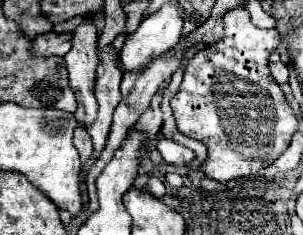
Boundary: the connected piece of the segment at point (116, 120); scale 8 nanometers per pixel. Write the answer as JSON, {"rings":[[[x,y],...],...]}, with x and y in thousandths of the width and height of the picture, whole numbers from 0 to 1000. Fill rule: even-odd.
{"rings":[[[558,217],[551,234],[498,260],[498,277],[485,277],[479,294],[459,294],[459,302],[439,302],[439,311],[413,311],[406,319],[406,353],[399,353],[399,404],[406,404],[406,430],[393,438],[393,455],[380,464],[373,481],[373,532],[366,532],[366,557],[360,557],[360,591],[353,591],[353,617],[347,634],[333,643],[333,660],[314,677],[314,694],[300,702],[300,719],[287,728],[287,804],[294,804],[294,889],[314,898],[327,889],[327,864],[320,864],[320,821],[314,821],[314,762],[327,753],[327,736],[340,728],[340,702],[353,702],[353,685],[366,685],[366,651],[380,651],[380,634],[393,634],[393,617],[406,609],[406,583],[419,574],[419,549],[432,549],[432,532],[446,532],[459,515],[459,498],[472,489],[472,472],[492,455],[498,438],[498,413],[512,404],[512,387],[564,336],[564,319],[578,311],[578,294],[597,277],[604,260],[604,234],[571,234],[571,217]]]}

